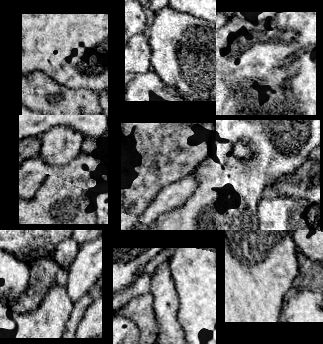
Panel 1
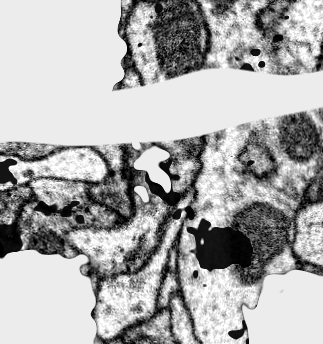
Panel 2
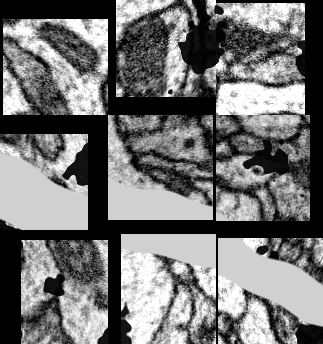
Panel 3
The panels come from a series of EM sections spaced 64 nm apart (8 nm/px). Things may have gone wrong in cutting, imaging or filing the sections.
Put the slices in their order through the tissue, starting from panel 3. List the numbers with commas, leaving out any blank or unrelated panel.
3, 2, 1

